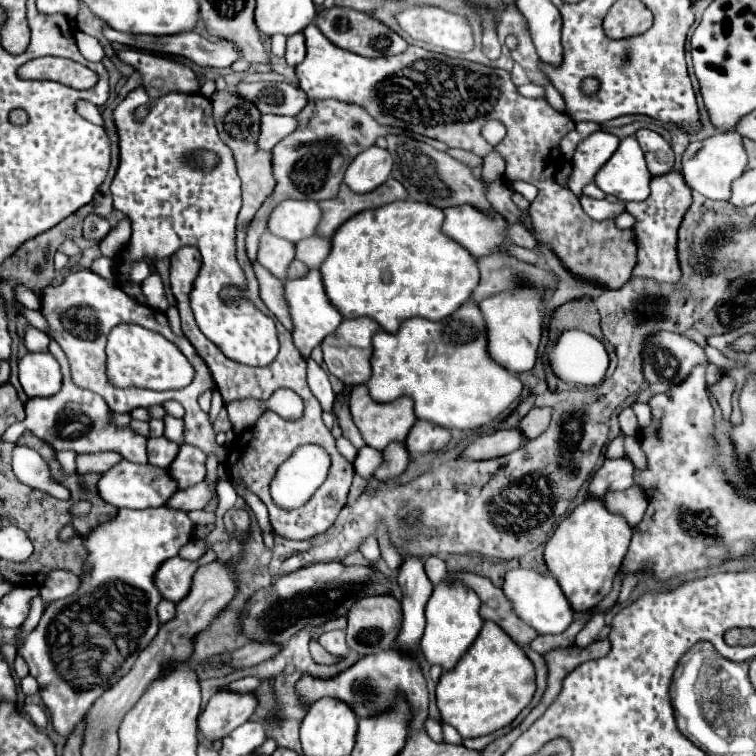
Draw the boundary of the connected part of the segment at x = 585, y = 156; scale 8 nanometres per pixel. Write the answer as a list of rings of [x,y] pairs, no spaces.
[[[603,130],[581,140],[577,144],[577,150],[571,160],[573,170],[567,178],[567,188],[573,194],[581,196],[583,188],[593,182],[593,178],[601,170],[601,166],[613,156],[613,152],[617,150],[617,144],[619,144],[619,138],[609,132],[603,132]]]

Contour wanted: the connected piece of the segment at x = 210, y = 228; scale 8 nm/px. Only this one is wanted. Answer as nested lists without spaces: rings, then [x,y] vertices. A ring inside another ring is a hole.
[[[137,88],[117,106],[113,118],[121,138],[121,162],[111,184],[113,208],[131,218],[133,230],[129,244],[121,250],[115,264],[119,290],[144,304],[141,288],[129,278],[131,264],[169,258],[183,246],[195,246],[203,256],[201,288],[193,290],[191,302],[199,330],[219,346],[229,360],[245,366],[271,364],[279,352],[275,322],[245,296],[231,300],[231,304],[219,296],[225,286],[245,290],[247,280],[235,258],[235,220],[241,208],[241,180],[231,150],[221,142],[215,130],[209,98],[169,92],[153,102],[145,88]],[[145,104],[149,112],[143,120],[137,120],[135,112]],[[199,150],[209,150],[219,156],[213,170],[203,170],[191,162],[191,156]]]

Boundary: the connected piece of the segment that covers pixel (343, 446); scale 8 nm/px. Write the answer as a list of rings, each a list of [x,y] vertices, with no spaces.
[[[339,438],[337,440],[337,448],[339,448],[339,452],[349,460],[349,462],[353,462],[355,460],[355,456],[357,456],[357,450],[355,450],[355,446],[351,444],[351,442],[347,442],[347,438]]]

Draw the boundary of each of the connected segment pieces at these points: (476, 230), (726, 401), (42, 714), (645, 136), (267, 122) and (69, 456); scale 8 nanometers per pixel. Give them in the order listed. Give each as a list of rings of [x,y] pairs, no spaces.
[[[453,206],[445,210],[443,232],[475,258],[483,258],[507,240],[507,222],[495,210],[487,214],[475,206]]]
[[[723,376],[715,386],[711,386],[711,394],[717,398],[723,410],[731,408],[731,394],[735,390],[735,380],[731,376]]]
[[[31,698],[26,700],[25,706],[21,711],[27,713],[37,727],[46,727],[49,722],[49,716],[44,708],[38,705],[36,702],[32,702]]]
[[[641,128],[641,130],[637,130],[635,138],[645,152],[645,160],[647,160],[647,168],[649,168],[651,176],[661,176],[661,174],[667,174],[673,170],[673,162],[675,162],[673,150],[663,140],[663,136],[659,136],[653,130]]]
[[[263,114],[259,146],[263,146],[263,150],[271,150],[271,148],[273,148],[275,144],[279,144],[285,136],[289,136],[295,128],[297,128],[297,118],[293,118],[293,116]]]
[[[57,452],[57,458],[59,458],[59,464],[63,466],[63,470],[67,470],[69,474],[75,472],[75,452]]]

